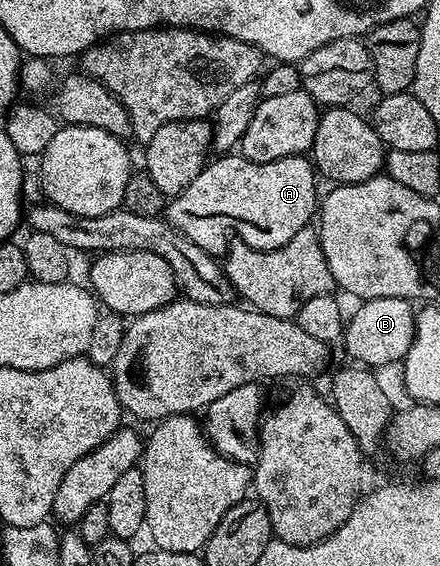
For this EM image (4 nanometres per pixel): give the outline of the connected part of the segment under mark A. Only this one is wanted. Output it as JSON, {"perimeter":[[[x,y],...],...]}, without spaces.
{"perimeter":[[[241,153],[214,158],[164,208],[166,222],[200,249],[222,257],[235,240],[255,251],[276,249],[292,241],[315,218],[320,191],[318,195],[314,184],[316,168],[306,155],[289,155],[271,163],[248,161]]]}

